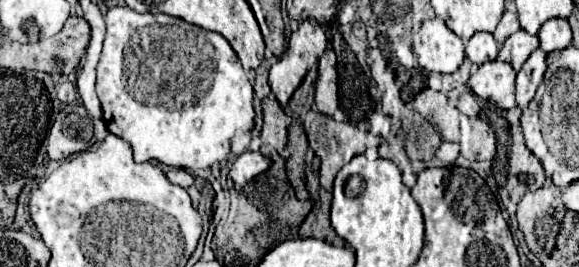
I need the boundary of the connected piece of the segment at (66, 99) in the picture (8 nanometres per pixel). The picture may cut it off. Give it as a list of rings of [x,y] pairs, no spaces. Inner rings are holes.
[[[65,81],[65,83],[59,83],[57,85],[57,97],[61,103],[72,104],[77,99],[77,87],[75,87],[75,83],[69,83],[69,81]]]

